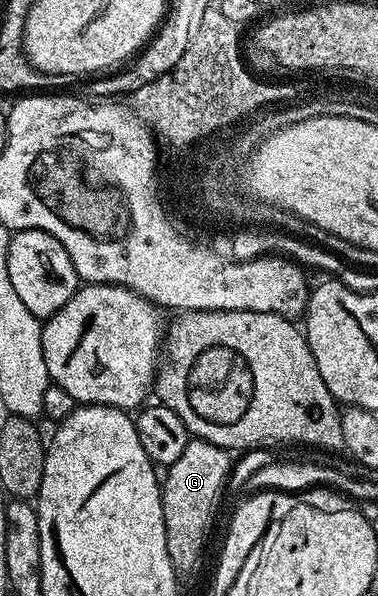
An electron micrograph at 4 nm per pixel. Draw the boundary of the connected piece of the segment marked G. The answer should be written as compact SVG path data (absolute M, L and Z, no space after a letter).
M190 439L183 455L167 466L161 481L163 527L167 535L167 555L171 555L173 570L179 575L189 573L201 557L205 532L213 525L213 512L221 501L225 480L229 477L230 450L210 441Z

